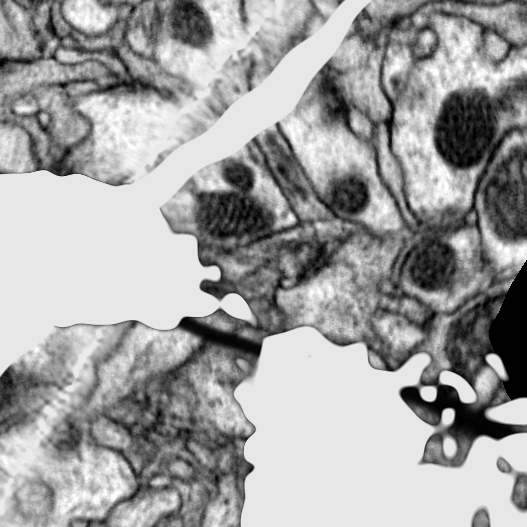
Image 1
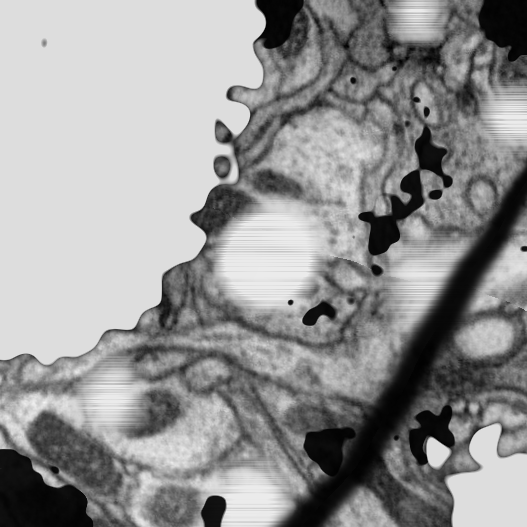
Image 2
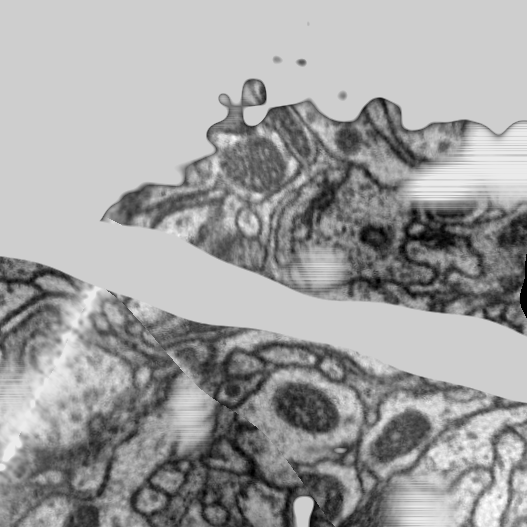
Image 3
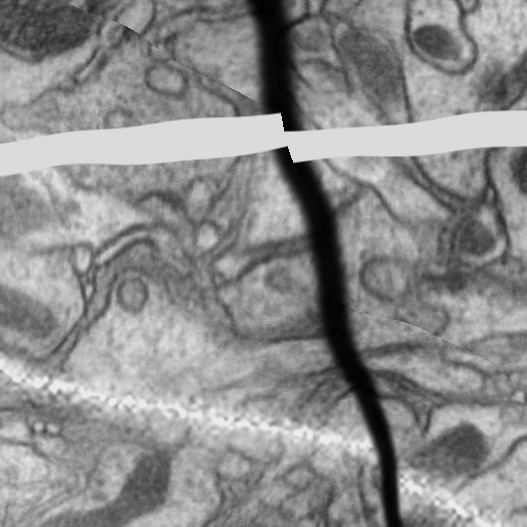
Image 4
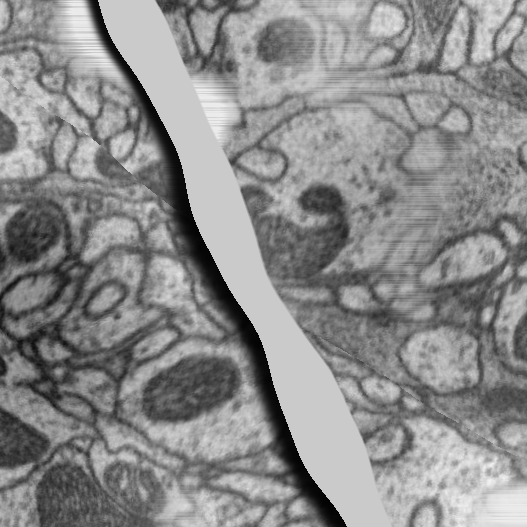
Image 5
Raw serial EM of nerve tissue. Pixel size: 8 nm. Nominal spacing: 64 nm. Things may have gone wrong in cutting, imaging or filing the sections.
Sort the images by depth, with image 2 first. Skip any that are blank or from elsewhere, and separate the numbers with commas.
2, 4, 3, 1, 5

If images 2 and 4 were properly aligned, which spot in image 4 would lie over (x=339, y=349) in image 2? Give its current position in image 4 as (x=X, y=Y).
(x=235, y=341)

